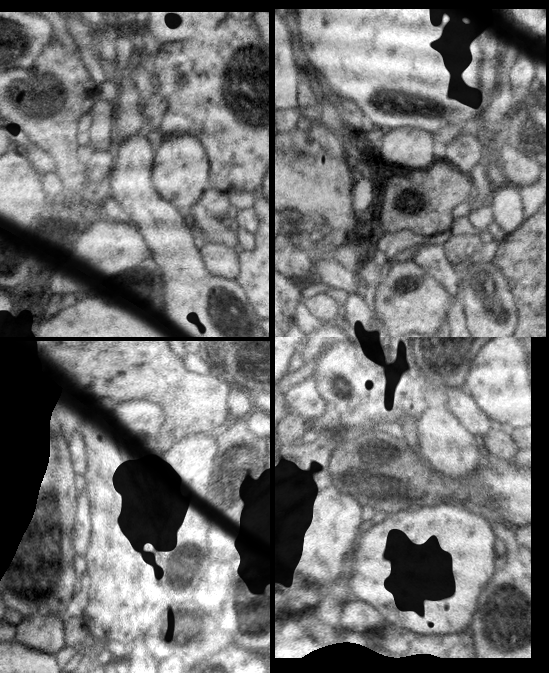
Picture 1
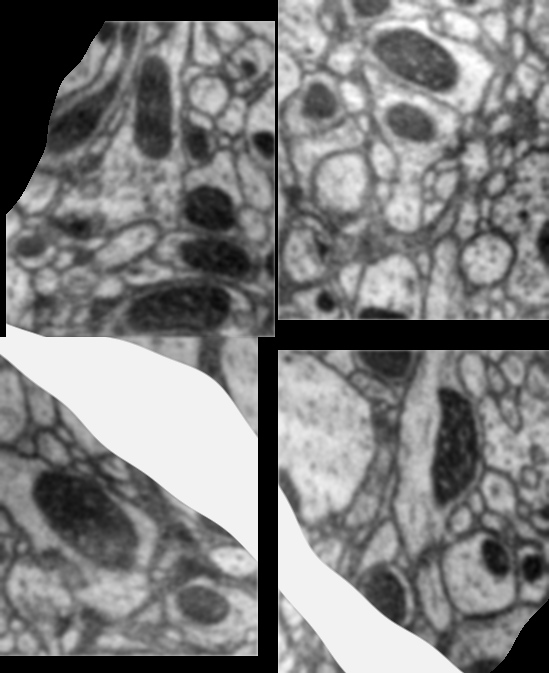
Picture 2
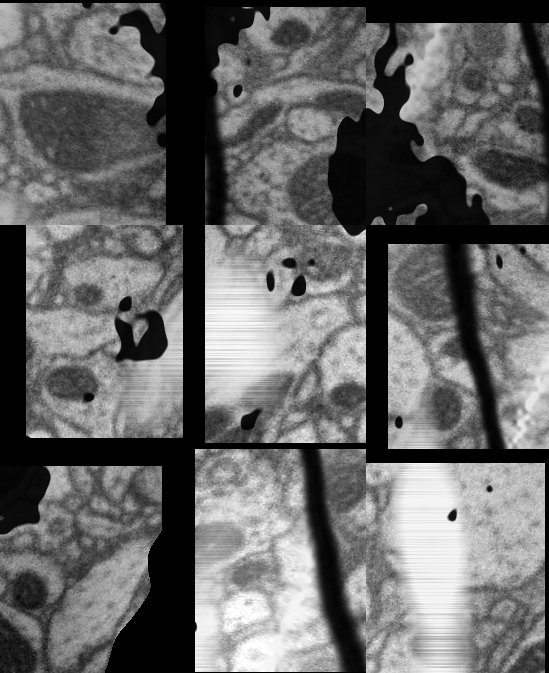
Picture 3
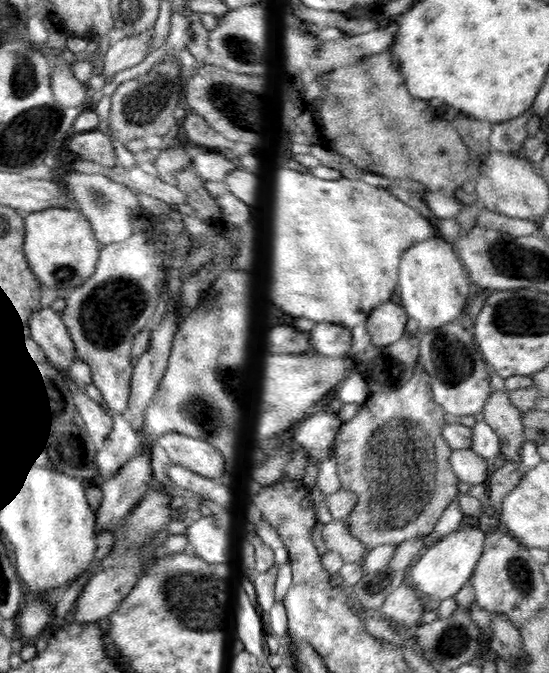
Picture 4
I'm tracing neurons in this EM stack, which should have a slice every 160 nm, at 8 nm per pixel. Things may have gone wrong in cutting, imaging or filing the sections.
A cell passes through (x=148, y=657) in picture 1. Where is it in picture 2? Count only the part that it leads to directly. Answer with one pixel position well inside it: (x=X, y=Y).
(x=127, y=244)

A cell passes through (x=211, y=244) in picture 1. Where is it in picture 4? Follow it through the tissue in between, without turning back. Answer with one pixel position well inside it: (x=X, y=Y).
(x=204, y=459)

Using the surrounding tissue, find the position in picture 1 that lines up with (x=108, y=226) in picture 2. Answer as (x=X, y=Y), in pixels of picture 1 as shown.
(x=119, y=623)

